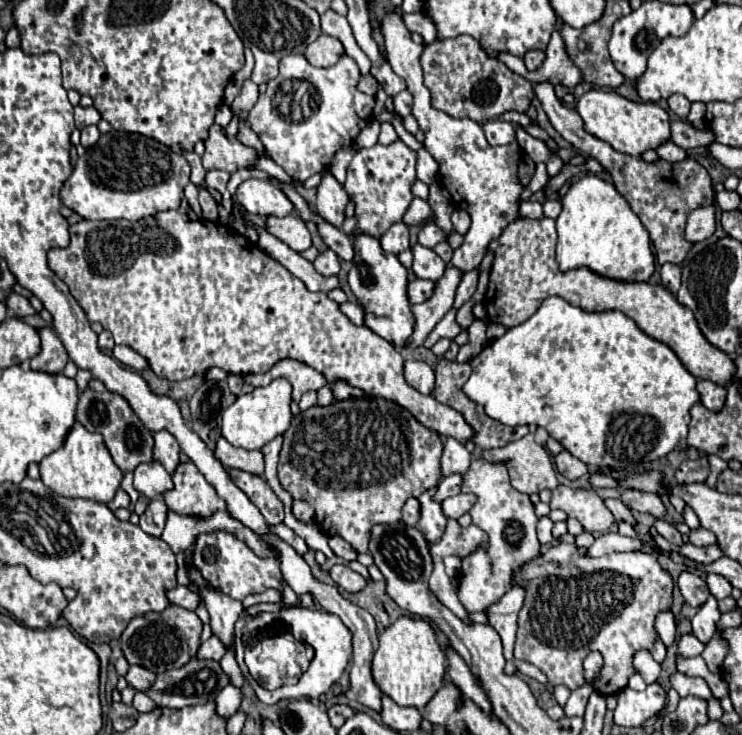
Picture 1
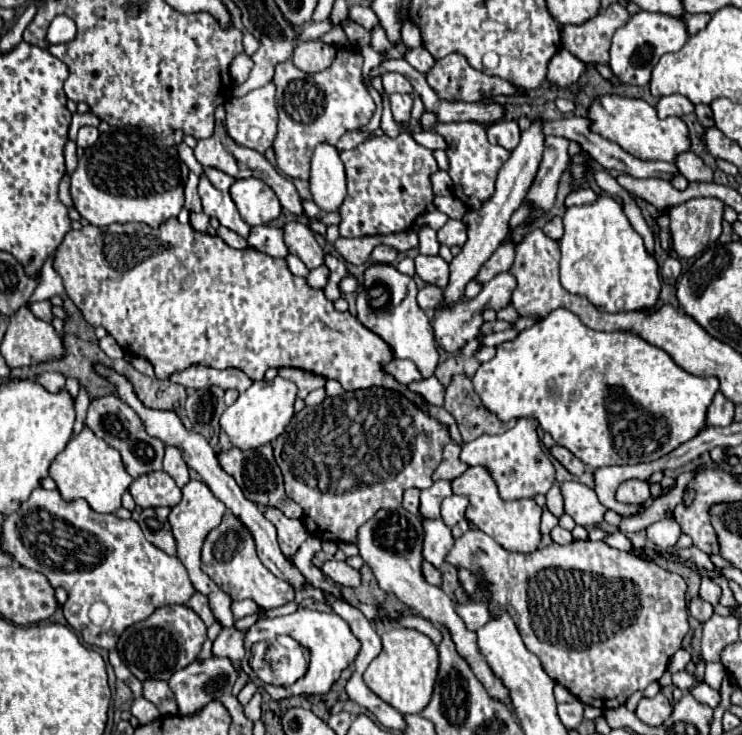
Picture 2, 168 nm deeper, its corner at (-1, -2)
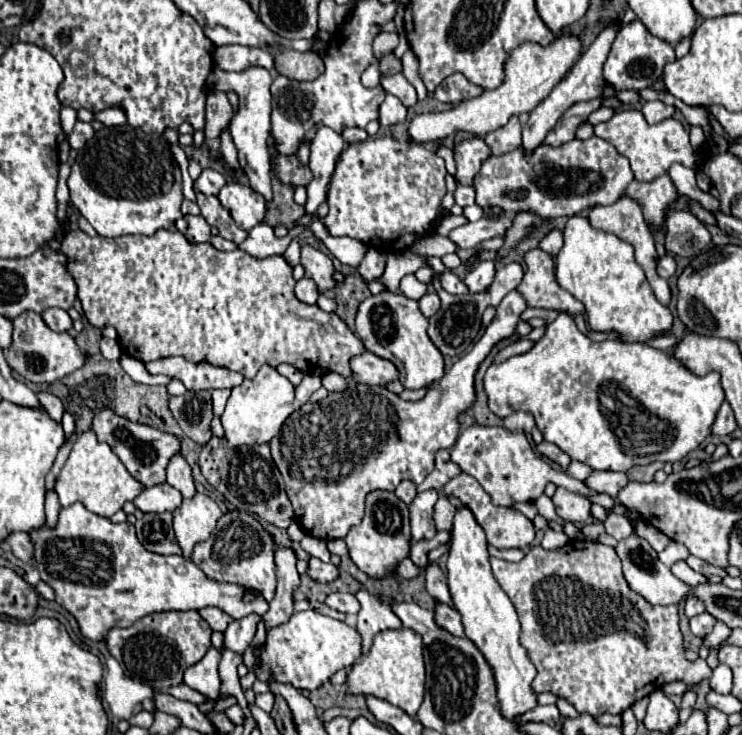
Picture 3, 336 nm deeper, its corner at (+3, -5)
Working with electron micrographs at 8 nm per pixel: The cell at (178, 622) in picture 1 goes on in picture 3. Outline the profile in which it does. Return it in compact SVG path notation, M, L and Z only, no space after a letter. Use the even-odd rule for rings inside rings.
M197 610L185 612L157 612L141 618L129 628L113 628L107 634L107 648L121 664L123 672L155 690L163 690L183 682L183 672L199 662L211 646L211 628ZM143 622L143 624L141 624Z

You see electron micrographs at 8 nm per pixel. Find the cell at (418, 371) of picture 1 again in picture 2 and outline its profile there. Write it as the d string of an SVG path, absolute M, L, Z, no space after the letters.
M391 359L387 365L383 365L383 371L389 373L391 377L395 377L395 381L399 381L401 385L409 385L411 381L421 379L421 373L417 371L415 363L407 361L407 359Z

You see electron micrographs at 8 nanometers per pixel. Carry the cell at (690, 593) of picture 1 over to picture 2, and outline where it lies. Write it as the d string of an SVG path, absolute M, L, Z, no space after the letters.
M695 597L695 599L691 601L691 605L689 605L689 613L691 613L699 623L705 623L705 621L709 621L711 615L713 615L713 605L707 603L707 601L703 601L703 599L699 599L699 597Z

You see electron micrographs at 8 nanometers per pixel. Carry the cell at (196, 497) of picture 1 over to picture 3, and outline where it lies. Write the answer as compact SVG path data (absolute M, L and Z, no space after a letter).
M195 494L173 512L175 538L183 550L183 558L191 558L195 544L207 540L221 516L221 508L205 494Z

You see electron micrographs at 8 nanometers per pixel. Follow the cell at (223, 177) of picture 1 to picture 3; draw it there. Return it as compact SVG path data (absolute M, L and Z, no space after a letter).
M207 168L207 170L203 170L201 176L195 180L193 188L199 190L199 192L203 192L203 194L219 194L219 190L221 190L225 184L227 184L227 178L225 178L221 172Z

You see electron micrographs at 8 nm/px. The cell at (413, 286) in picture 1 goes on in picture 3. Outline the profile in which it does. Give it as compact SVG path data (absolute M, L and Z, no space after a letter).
M429 290L429 292L419 300L419 308L421 308L421 314L423 314L425 318L429 318L431 314L435 314L435 312L439 310L439 306L441 306L441 300L439 300L439 296L437 296L433 290Z

